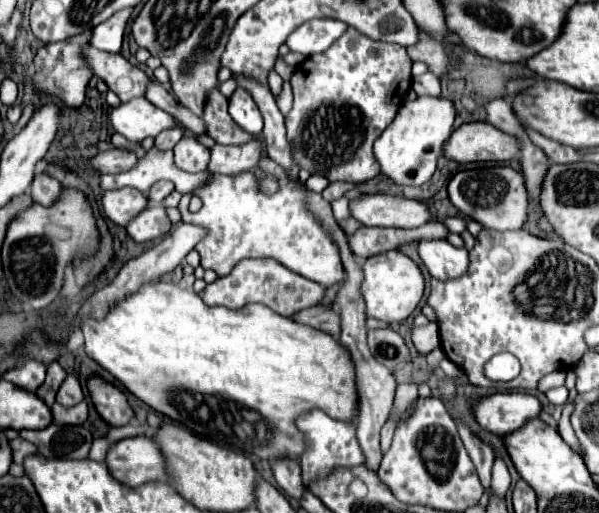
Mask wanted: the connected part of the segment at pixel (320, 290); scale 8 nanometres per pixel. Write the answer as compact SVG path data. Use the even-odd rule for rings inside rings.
M265 257L265 259L239 261L239 265L235 265L235 269L227 277L217 277L213 283L209 283L199 293L199 297L207 305L223 305L227 309L241 309L247 303L263 303L269 309L273 309L275 313L291 317L291 315L299 313L299 309L319 305L325 297L325 287L293 273L291 269L287 269L285 265L281 265L275 259ZM273 265L277 265L275 271L273 271Z

